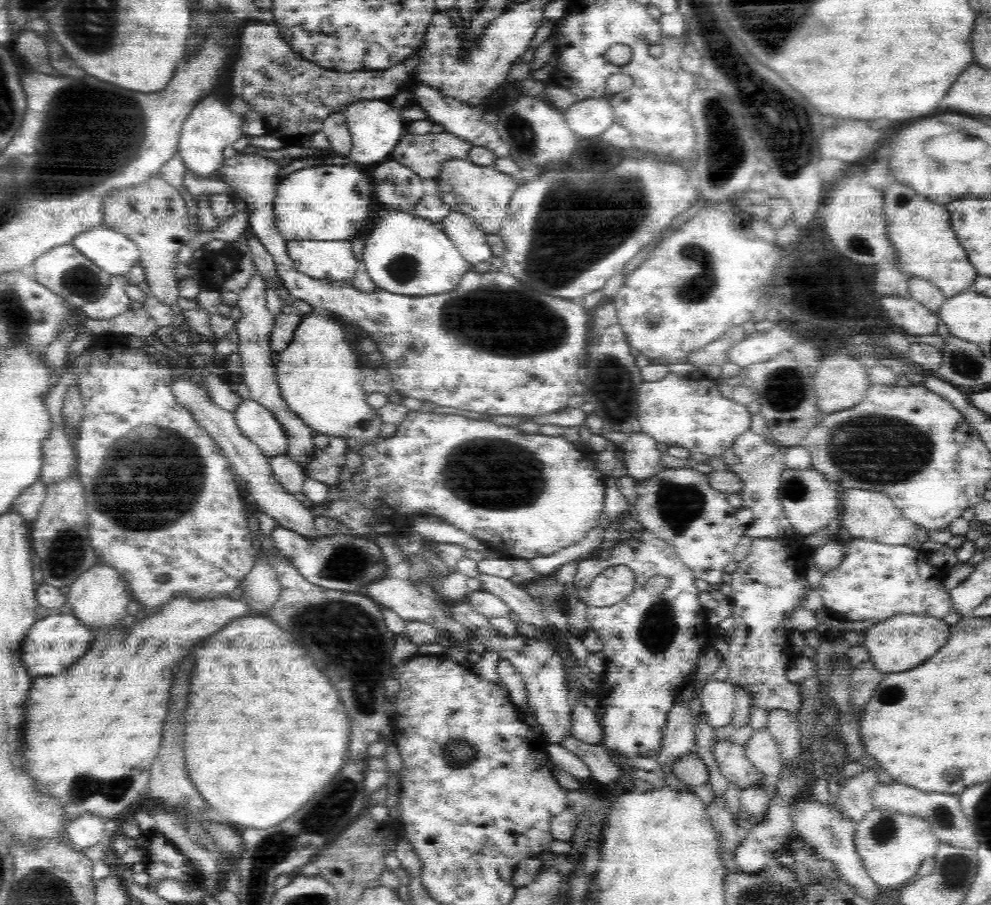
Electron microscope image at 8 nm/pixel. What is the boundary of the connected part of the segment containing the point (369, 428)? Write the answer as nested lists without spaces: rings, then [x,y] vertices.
[[[311,311],[302,316],[299,325],[295,328],[292,342],[279,352],[279,363],[276,364],[276,374],[282,398],[288,403],[292,411],[312,429],[312,434],[325,434],[332,437],[347,439],[352,437],[356,446],[371,443],[380,437],[382,419],[378,411],[366,401],[366,391],[360,386],[362,378],[363,357],[354,350],[348,341],[344,322],[331,315],[323,316],[316,311]]]

